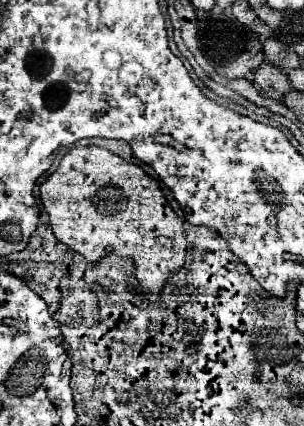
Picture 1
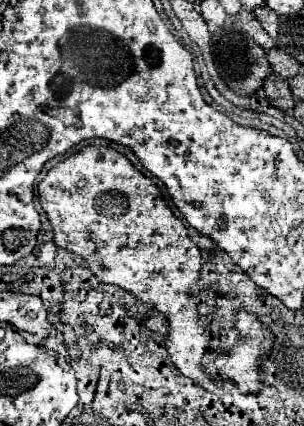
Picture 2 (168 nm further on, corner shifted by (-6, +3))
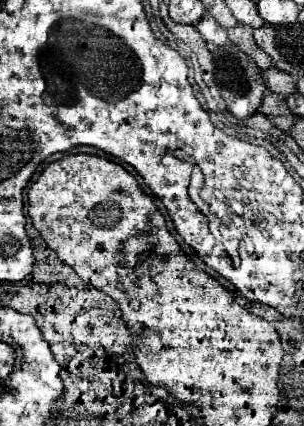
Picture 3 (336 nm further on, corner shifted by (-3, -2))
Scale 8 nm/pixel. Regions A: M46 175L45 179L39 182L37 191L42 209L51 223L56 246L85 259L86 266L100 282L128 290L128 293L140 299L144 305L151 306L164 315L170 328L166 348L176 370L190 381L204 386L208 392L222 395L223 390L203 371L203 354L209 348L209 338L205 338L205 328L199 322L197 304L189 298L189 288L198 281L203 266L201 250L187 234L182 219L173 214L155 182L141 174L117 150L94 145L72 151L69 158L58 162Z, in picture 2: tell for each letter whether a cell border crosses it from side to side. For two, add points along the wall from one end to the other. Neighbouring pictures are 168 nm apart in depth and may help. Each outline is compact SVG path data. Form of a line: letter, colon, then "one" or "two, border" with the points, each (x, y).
A: one

